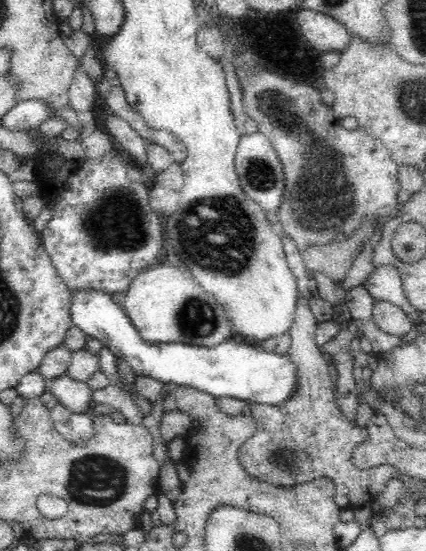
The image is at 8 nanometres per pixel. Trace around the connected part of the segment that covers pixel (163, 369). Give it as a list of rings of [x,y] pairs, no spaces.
[[[72,293],[72,323],[82,329],[86,337],[92,337],[102,343],[104,349],[110,349],[114,357],[126,361],[130,369],[138,377],[154,377],[166,385],[200,389],[202,393],[210,393],[218,397],[234,397],[238,401],[258,401],[260,405],[278,407],[294,395],[298,385],[296,363],[284,355],[256,351],[244,343],[234,339],[226,339],[216,347],[198,347],[184,343],[168,343],[168,345],[152,345],[142,341],[136,327],[130,323],[124,307],[114,301],[108,293]]]

